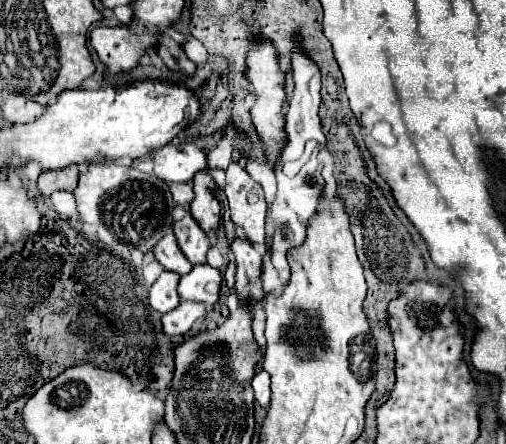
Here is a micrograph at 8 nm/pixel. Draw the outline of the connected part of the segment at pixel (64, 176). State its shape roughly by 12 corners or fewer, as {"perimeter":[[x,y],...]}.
{"perimeter":[[78,166],[48,170],[38,176],[44,196],[74,190]]}

